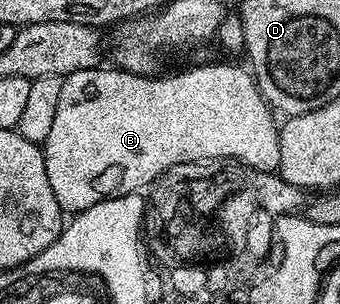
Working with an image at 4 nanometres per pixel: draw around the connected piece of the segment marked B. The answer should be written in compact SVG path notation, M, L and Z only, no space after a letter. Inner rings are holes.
M245 65L242 66L198 66L195 70L186 70L183 74L172 75L171 78L129 74L126 70L117 68L82 70L63 77L60 88L60 104L56 108L52 129L48 131L48 140L44 144L48 184L52 184L52 192L56 192L56 200L61 204L63 211L87 210L109 198L119 198L125 194L145 191L145 186L150 181L151 185L155 180L163 177L168 168L185 162L203 162L206 158L215 160L233 158L234 161L243 162L245 166L250 166L259 172L277 171L280 164L280 140L278 139L280 126L277 121L274 123L275 115L267 106L266 101L262 99L262 93L258 91L258 86L254 82L253 73Z

